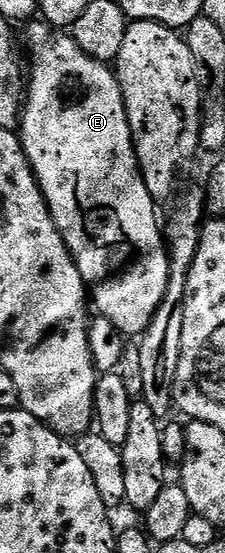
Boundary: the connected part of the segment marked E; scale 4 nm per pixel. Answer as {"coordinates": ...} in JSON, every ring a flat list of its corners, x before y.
{"coordinates":[[32,21,28,27,28,51,32,54,32,67,30,63,30,78,26,83,26,98,24,110,18,124,20,143,24,146,24,152,28,158,28,164,32,172,36,174,38,185,42,189,45,201,48,202,50,213,54,217,54,225,58,225,58,233,66,241,74,261,78,265,78,273,82,273,84,282,90,292,91,302,101,316,110,320,114,326,126,337,139,337,150,325,154,313,162,305,168,288,168,264,170,252,166,246,165,236,162,234,162,223,156,220,157,200,146,189,144,179,140,176,140,164,136,162,136,144,132,142,132,130,128,124,128,114,124,104,124,94,120,88,120,82,116,80,115,70,107,63,99,63,94,57,90,57,82,51,71,34,63,30,49,27,43,21]]}

